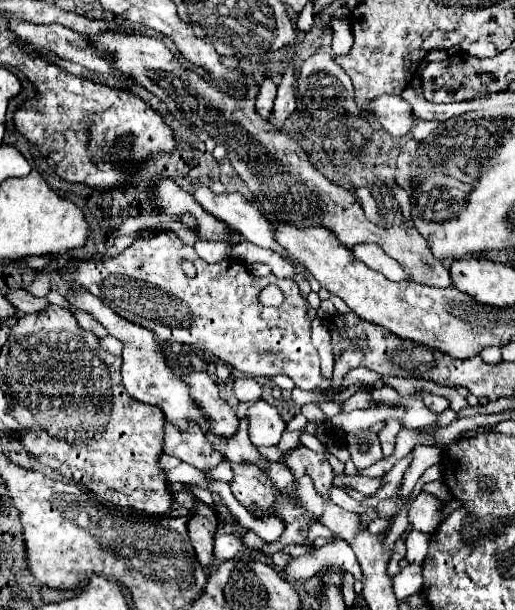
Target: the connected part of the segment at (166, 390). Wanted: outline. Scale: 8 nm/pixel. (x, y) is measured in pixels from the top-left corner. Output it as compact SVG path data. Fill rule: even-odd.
M68 291L66 301L74 309L90 313L112 337L116 337L122 343L122 383L124 383L130 397L134 397L142 403L148 403L148 405L158 405L168 415L168 419L180 429L186 427L186 419L194 419L202 427L204 433L208 431L204 427L204 419L202 419L200 409L194 405L194 401L190 397L188 385L180 377L172 375L170 367L164 361L162 347L156 343L152 331L148 331L136 323L130 323L128 319L122 319L120 315L116 315L110 307L100 303L100 299L88 291Z

